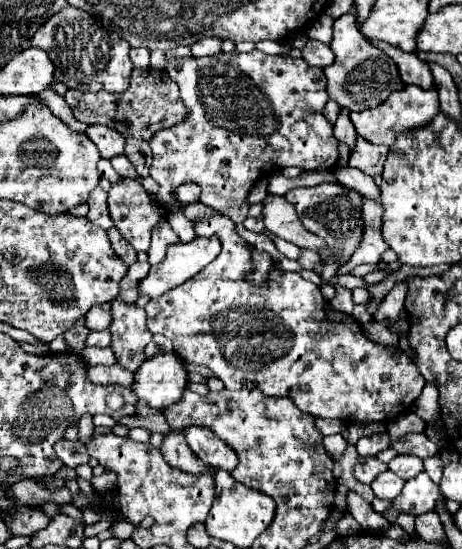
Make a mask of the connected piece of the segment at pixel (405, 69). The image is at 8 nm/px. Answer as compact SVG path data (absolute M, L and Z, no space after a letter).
M371 41L375 47L379 47L381 51L385 51L399 67L399 75L401 81L405 85L417 85L423 89L431 89L433 87L433 75L427 63L419 61L415 53L405 53L401 49L397 49L395 45L385 45L385 41Z

